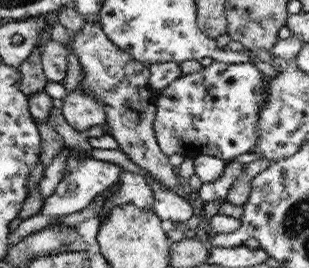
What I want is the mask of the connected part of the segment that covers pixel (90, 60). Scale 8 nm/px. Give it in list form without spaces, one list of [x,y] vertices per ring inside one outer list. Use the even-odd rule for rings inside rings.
[[[88,17],[86,24],[76,34],[72,33],[68,48],[60,42],[54,42],[49,35],[42,36],[38,46],[42,43],[47,49],[42,50],[44,58],[42,68],[47,80],[62,84],[68,71],[68,53],[74,51],[85,72],[85,80],[80,88],[89,92],[95,100],[99,100],[105,106],[110,135],[118,142],[121,151],[140,168],[154,172],[164,186],[168,186],[169,189],[172,189],[172,186],[179,186],[180,178],[176,176],[176,168],[170,165],[169,157],[159,148],[155,137],[154,123],[158,106],[154,104],[154,94],[150,92],[148,86],[151,70],[148,64],[136,60],[130,53],[124,52],[116,45],[95,17]]]

